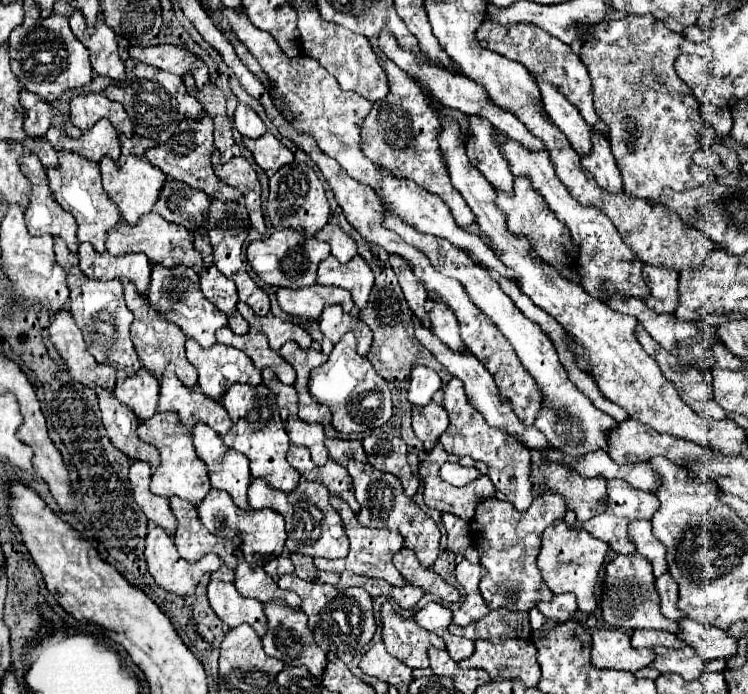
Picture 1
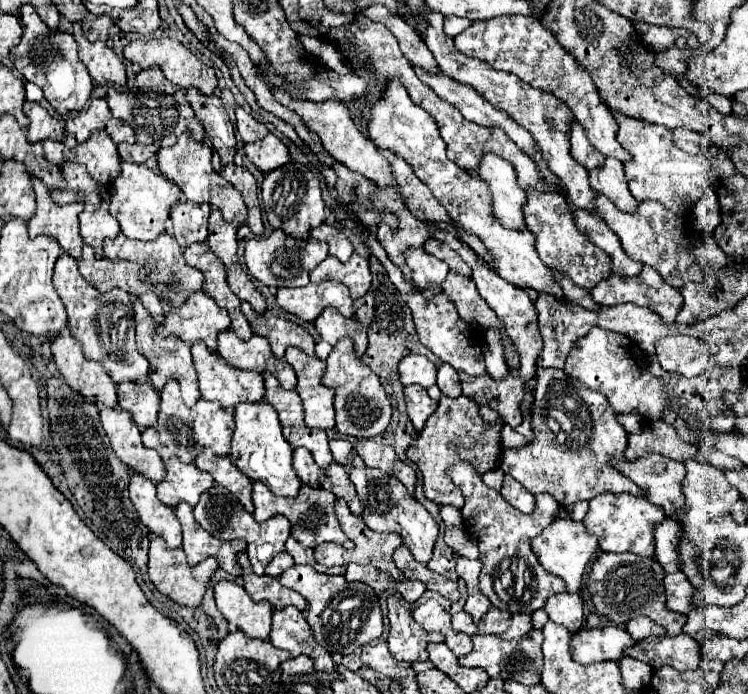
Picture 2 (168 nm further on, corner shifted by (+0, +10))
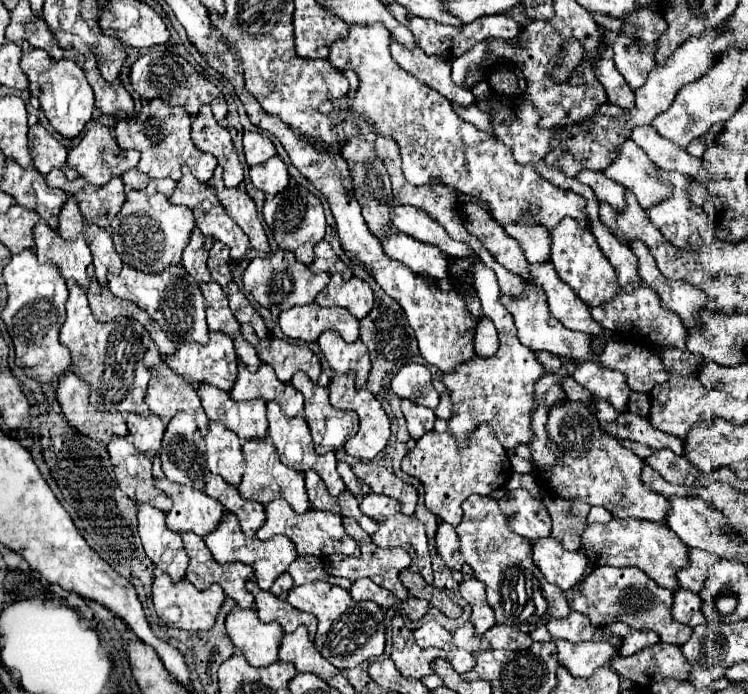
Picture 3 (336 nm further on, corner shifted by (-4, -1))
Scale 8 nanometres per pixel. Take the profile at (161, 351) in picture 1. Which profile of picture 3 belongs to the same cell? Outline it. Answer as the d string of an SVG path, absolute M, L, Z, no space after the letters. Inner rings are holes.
M143 335L143 347L145 347L145 359L143 359L143 363L145 363L145 367L147 367L149 373L151 373L151 381L149 381L149 389L147 389L147 397L145 397L145 403L147 403L147 407L151 409L151 413L159 415L163 421L169 421L169 419L171 419L175 413L179 413L179 411L193 413L193 415L195 415L195 423L197 423L199 431L201 431L203 437L205 437L209 419L207 419L203 407L201 407L201 399L199 399L195 387L191 387L185 379L179 379L179 375L175 375L175 373L167 367L167 363L161 359L161 355L159 355L159 351L157 351L157 347L155 347L155 343L151 341L149 335Z

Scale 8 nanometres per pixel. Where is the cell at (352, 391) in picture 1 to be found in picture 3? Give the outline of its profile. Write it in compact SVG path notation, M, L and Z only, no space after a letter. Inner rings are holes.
M335 375L331 385L329 385L329 393L331 393L331 405L335 409L349 409L349 411L355 411L359 415L359 421L361 421L361 427L357 431L355 437L351 437L347 443L345 443L345 451L347 455L355 457L355 459L361 459L361 461L371 461L377 453L383 451L383 447L387 445L389 441L389 417L387 413L383 411L381 403L375 399L373 393L369 393L367 389L357 389L355 387L355 379L353 375Z

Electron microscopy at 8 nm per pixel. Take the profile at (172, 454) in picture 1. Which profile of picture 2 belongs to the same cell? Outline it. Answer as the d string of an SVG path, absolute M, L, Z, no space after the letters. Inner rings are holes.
M145 428L141 436L143 436L143 444L147 448L157 450L165 464L167 474L165 480L157 484L157 498L169 506L179 504L179 500L185 500L191 506L195 506L199 502L199 496L213 486L213 476L209 472L199 470L195 464L191 462L187 464L179 456L175 456L159 440L159 432L155 428Z

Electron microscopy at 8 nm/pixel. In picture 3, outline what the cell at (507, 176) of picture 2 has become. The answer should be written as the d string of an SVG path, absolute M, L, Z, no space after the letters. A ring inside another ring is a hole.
M517 223L505 227L507 235L519 241L519 245L525 251L525 257L531 265L549 261L549 249L551 249L551 235L545 227L517 227Z

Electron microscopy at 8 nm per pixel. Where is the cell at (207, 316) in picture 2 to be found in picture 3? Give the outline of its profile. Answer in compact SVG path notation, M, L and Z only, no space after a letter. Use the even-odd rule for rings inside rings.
M211 331L211 339L207 345L199 347L199 345L193 345L193 343L183 343L175 355L167 357L165 363L181 377L185 377L189 383L209 383L209 385L215 385L223 391L231 391L235 379L237 379L237 355L235 355L235 349L231 345L231 339L229 335L219 335L219 333L213 333Z

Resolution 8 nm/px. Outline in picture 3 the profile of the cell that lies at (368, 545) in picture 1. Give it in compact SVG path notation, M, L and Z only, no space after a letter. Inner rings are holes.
M345 517L345 519L343 519L343 527L345 527L347 535L349 535L351 539L355 539L355 543L359 545L361 555L359 555L359 557L343 557L343 555L341 555L339 559L337 559L337 555L335 555L335 557L331 555L331 557L325 559L323 569L325 569L329 575L347 577L347 579L351 579L351 581L355 581L355 579L359 579L359 577L369 577L369 579L373 579L377 585L389 589L395 597L407 599L407 597L409 597L409 591L407 591L407 589L401 585L401 581L399 581L399 571L411 567L411 557L407 555L407 551L403 551L403 549L381 549L381 547L375 547L373 541L371 541L371 537L359 527L359 523L355 523L355 519L347 519L347 517Z

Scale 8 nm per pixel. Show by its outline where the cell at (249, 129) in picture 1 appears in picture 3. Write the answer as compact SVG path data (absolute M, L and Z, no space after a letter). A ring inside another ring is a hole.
M247 131L243 135L243 151L245 151L245 159L247 159L249 167L263 165L265 161L269 161L275 155L273 143L267 137L263 137L261 133L251 133L251 131Z

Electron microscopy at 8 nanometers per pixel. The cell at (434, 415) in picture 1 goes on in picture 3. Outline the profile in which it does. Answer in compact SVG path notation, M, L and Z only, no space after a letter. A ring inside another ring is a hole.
M403 399L403 401L401 401L401 411L403 411L403 415L405 415L409 435L411 435L413 439L419 439L421 435L425 435L427 431L433 429L435 413L433 413L431 409L419 407L419 405L411 403L409 399Z

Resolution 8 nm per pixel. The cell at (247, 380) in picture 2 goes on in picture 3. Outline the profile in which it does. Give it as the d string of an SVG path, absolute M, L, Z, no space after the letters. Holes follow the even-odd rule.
M201 383L199 397L211 421L225 425L241 439L265 439L269 425L261 399L235 403L227 391L219 391L207 383Z

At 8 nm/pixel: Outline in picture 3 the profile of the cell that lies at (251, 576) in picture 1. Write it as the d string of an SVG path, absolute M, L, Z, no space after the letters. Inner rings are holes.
M249 583L249 591L255 597L255 609L263 623L277 621L285 633L293 633L299 625L305 625L309 631L309 637L315 639L317 631L317 619L311 613L303 613L295 607L291 607L287 601L271 595L271 591L263 591L257 587L257 583ZM253 585L253 587L251 587Z

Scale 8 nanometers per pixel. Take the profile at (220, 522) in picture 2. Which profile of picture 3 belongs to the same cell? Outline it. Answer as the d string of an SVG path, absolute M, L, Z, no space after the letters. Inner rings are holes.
M229 513L223 515L223 523L221 523L211 535L207 535L205 543L207 543L211 555L213 555L213 559L215 559L217 563L235 563L235 561L239 561L239 563L251 565L253 571L255 571L255 577L257 577L259 587L265 589L265 591L273 585L273 581L275 581L281 573L287 571L287 567L289 567L289 565L295 561L295 557L297 557L295 545L293 545L287 537L283 537L283 535L279 535L279 537L275 537L275 539L269 539L269 541L261 541L261 539L257 539L257 537L247 539L247 537L243 535L241 527L239 527L239 521L237 521L235 517L231 517Z

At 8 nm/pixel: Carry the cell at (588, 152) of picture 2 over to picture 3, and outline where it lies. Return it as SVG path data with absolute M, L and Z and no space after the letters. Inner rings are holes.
M581 171L577 175L577 179L585 185L589 185L595 193L595 197L601 201L601 203L609 203L617 213L625 211L625 191L623 187L611 183L611 179L607 179L603 173L597 173L597 171Z

